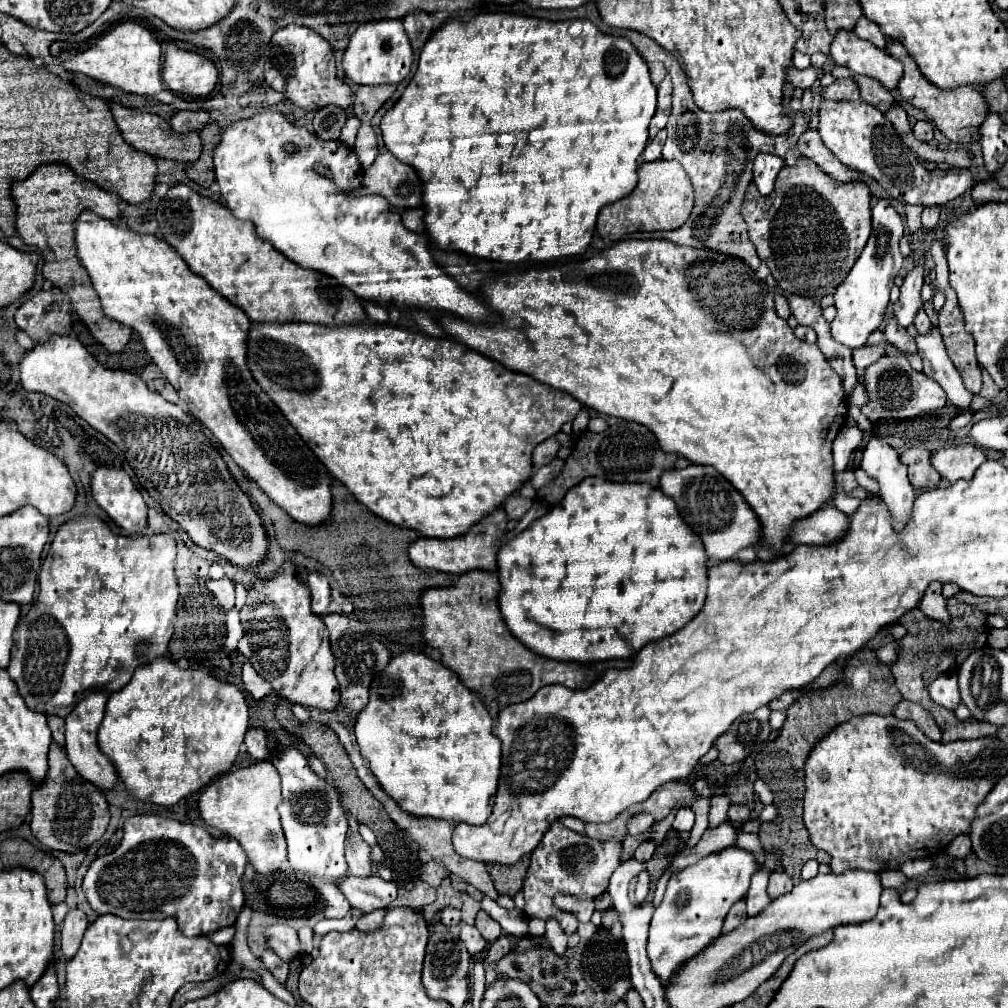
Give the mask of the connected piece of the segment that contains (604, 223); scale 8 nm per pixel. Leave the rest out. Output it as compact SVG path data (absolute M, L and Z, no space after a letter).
M657 159L651 163L641 163L637 169L639 181L633 189L631 195L615 201L613 205L605 205L597 217L597 233L601 235L601 239L605 241L621 241L623 237L635 233L635 231L667 231L667 229L677 229L681 223L685 223L685 219L689 217L691 209L693 209L693 187L689 183L689 177L685 175L681 163L677 161L665 161L665 159Z

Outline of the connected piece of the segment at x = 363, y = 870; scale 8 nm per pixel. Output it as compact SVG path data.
M349 817L351 825L349 825L349 833L347 833L347 849L345 849L345 859L349 865L349 873L357 875L357 877L369 877L371 875L371 847L365 845L365 841L359 835L359 823Z

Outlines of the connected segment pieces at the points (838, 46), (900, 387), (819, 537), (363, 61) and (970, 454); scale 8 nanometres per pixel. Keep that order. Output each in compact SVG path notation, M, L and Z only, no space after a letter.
M839 29L829 53L835 65L843 65L857 75L873 77L887 89L895 89L897 79L903 75L903 65L899 59L857 37L853 31Z
M883 355L879 361L865 369L861 379L867 391L867 403L861 411L871 421L879 419L911 419L929 411L935 411L945 405L945 391L939 387L937 381L925 377L921 371L915 371L905 357L887 357Z
M825 503L811 515L793 521L793 529L789 529L791 543L833 543L841 531L845 531L845 513L841 513L833 503Z
M381 19L365 21L351 35L349 45L343 55L343 71L357 85L381 85L381 83L399 83L407 77L413 63L413 51L403 29L401 19Z
M973 443L943 445L933 451L933 459L931 459L933 467L949 483L955 483L959 479L971 479L973 471L985 461L987 461L985 451Z

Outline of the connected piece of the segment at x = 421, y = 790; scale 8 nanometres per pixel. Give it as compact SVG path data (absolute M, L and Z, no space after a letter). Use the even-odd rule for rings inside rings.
M407 651L393 657L369 689L369 703L355 719L355 737L379 785L409 815L429 815L469 825L483 825L489 819L501 773L501 741L493 735L493 719L485 705L463 685L455 671L425 653Z

